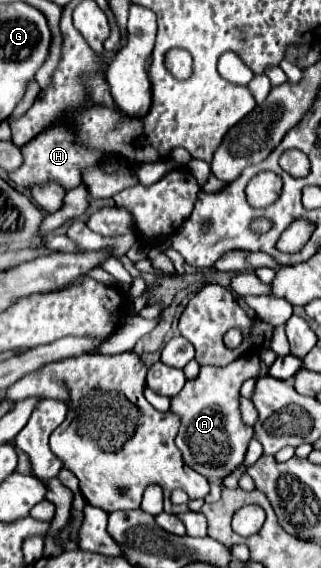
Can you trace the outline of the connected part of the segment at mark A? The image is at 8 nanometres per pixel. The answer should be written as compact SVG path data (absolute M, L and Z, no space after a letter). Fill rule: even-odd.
M246 355L234 363L228 363L226 367L208 365L200 369L196 379L186 381L182 391L172 397L170 409L182 419L176 435L176 447L182 451L186 465L210 481L222 481L244 463L246 447L252 439L252 427L244 425L240 419L238 395L240 385L250 377L258 377L258 371L258 355Z

